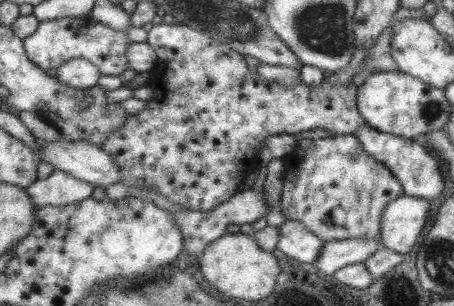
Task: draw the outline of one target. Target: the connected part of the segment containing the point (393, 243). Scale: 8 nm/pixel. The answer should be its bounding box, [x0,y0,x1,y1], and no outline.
[379,193,427,254]

